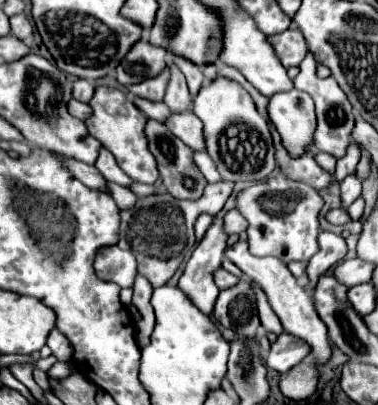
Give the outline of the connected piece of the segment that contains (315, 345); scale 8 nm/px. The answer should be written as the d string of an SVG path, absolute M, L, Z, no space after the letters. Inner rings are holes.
M239 240L239 242L235 242L233 246L229 246L229 248L225 250L225 256L227 256L233 264L237 264L237 266L243 270L243 274L245 274L249 280L253 280L255 284L259 284L259 288L267 294L267 298L269 298L269 302L271 302L275 314L277 314L279 320L283 322L285 332L289 332L289 334L293 334L293 336L305 340L305 342L311 346L309 358L313 360L313 364L325 364L325 362L331 358L327 328L323 326L323 322L321 322L321 318L319 318L319 314L317 314L317 310L315 310L313 296L293 278L293 274L289 272L287 264L281 262L281 260L277 260L277 258L273 258L273 256L265 256L265 258L253 256L253 254L249 252L247 240Z

